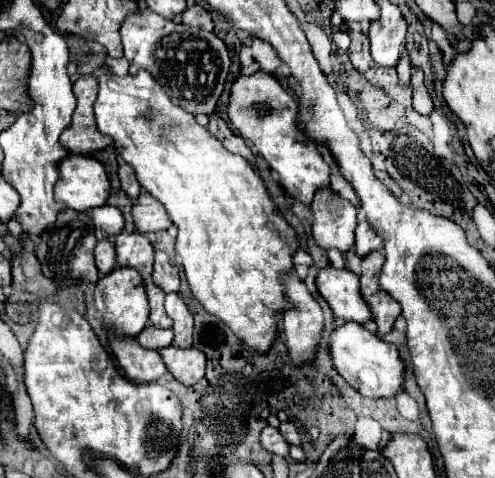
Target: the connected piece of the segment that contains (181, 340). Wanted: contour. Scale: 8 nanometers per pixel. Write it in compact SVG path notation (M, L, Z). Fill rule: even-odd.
M169 293L165 297L165 311L173 319L173 331L175 331L173 343L177 347L191 347L193 345L193 315L177 293Z

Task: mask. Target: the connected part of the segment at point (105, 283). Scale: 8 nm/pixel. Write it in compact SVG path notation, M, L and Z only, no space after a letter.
M117 267L115 271L101 277L97 281L97 287L95 287L93 305L95 305L97 313L101 313L103 327L119 339L123 339L123 337L133 337L135 339L141 333L141 329L147 327L149 313L147 313L145 287L143 287L143 281L139 279L139 273L135 269Z

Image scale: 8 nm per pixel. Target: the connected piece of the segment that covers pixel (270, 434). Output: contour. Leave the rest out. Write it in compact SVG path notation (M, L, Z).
M265 425L261 435L259 435L259 441L261 441L261 447L273 455L281 455L285 457L289 453L289 443L281 437L279 429L271 427L271 425Z

